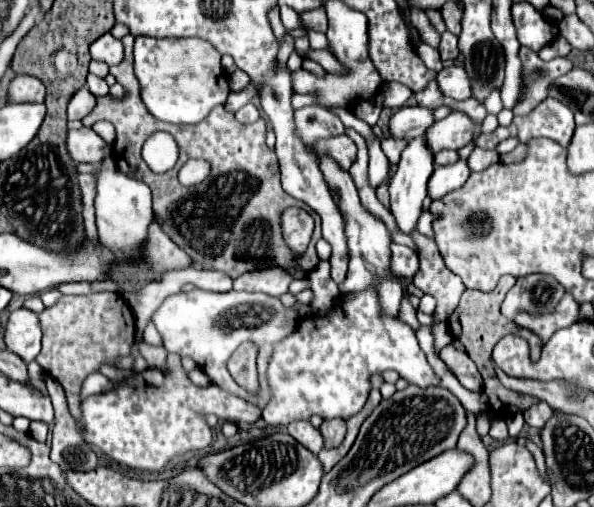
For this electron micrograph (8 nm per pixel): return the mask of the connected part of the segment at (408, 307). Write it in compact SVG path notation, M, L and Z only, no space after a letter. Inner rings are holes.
M405 291L403 301L401 301L401 309L399 309L399 319L403 319L403 321L405 321L407 325L411 325L413 329L417 329L417 327L419 327L419 321L417 321L417 317L415 317L413 305L409 303L409 297L411 297L411 293Z

